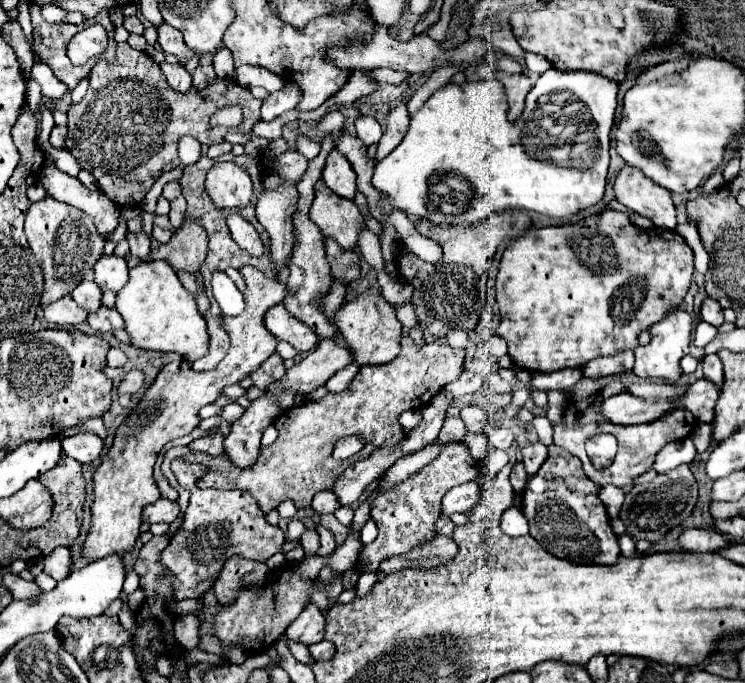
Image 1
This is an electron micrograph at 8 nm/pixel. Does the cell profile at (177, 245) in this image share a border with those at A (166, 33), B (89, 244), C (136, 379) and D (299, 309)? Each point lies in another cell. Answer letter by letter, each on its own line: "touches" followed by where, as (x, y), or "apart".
A: apart
B: apart
C: apart
D: apart

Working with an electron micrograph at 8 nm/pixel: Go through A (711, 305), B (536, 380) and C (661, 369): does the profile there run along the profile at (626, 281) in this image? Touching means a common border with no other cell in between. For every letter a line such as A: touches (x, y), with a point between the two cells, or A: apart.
A: apart
B: touches (556, 370)
C: touches (662, 317)

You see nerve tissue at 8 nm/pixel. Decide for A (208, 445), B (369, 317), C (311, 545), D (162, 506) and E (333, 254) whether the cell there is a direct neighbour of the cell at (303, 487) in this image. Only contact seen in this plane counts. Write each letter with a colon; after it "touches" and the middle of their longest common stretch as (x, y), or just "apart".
A: touches (204, 452)
B: touches (391, 360)
C: apart
D: touches (178, 513)
E: apart

